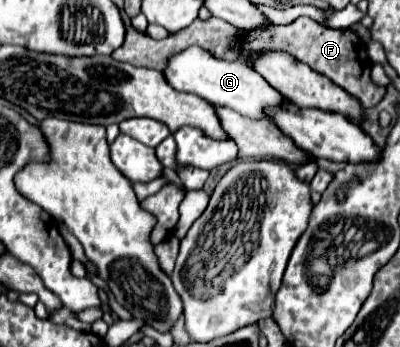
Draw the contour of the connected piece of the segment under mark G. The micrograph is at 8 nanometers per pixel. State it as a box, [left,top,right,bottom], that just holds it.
[163,46,283,118]

